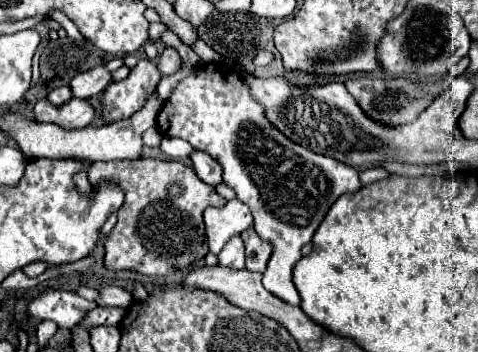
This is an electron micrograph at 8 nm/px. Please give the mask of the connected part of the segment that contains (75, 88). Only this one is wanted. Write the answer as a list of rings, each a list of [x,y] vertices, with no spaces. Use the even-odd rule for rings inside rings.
[[[95,67],[95,69],[89,69],[85,73],[75,75],[71,79],[69,87],[73,91],[73,97],[89,99],[89,97],[101,93],[103,89],[107,89],[109,83],[111,83],[111,73],[105,67]]]

